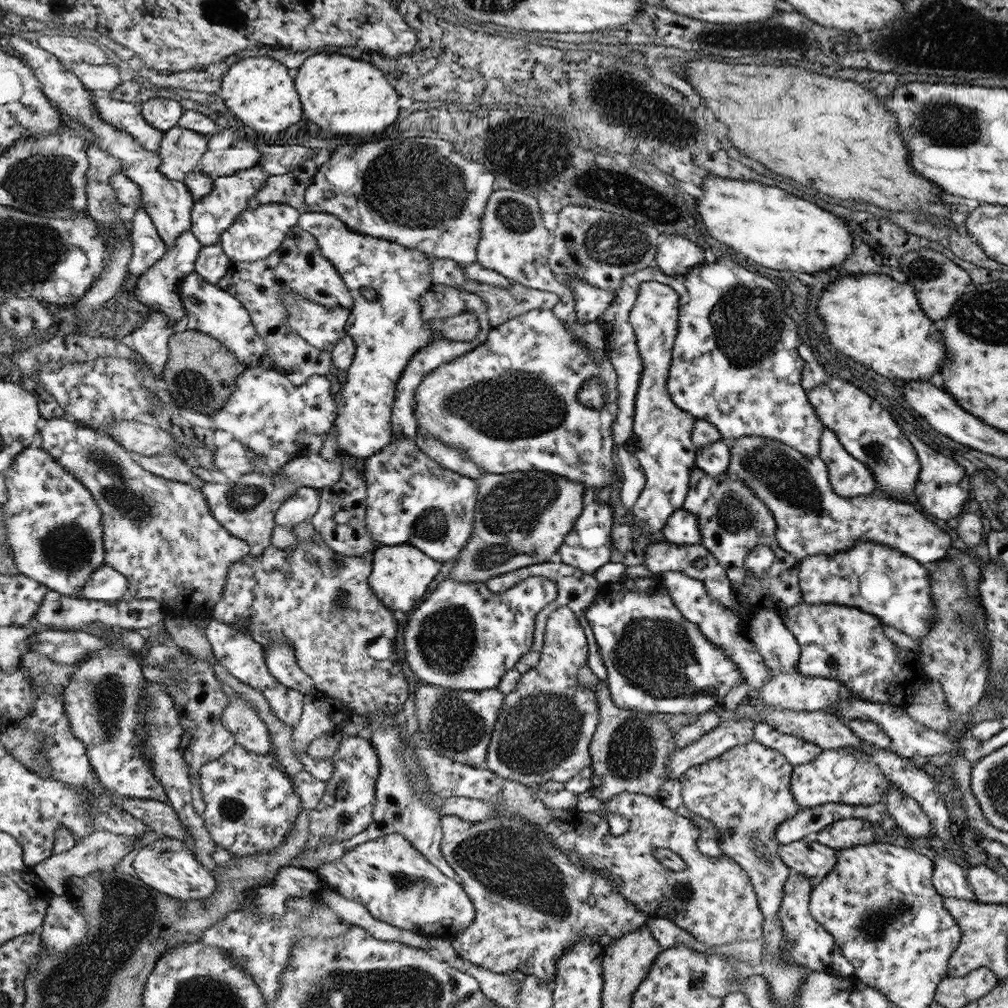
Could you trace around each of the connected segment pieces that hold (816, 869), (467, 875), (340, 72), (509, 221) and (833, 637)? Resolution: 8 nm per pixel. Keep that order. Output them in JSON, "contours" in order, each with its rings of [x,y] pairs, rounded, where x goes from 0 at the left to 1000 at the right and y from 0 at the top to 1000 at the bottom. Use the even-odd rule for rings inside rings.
{"contours":[[[[797,832],[774,838],[773,848],[784,865],[800,869],[806,880],[824,865],[829,854],[829,844],[825,840],[811,834],[799,835]]],[[[493,809],[467,816],[454,810],[438,811],[437,846],[455,869],[454,875],[471,900],[471,913],[448,930],[447,938],[455,950],[493,966],[505,963],[529,967],[539,974],[551,973],[555,950],[580,930],[596,927],[611,931],[638,919],[644,909],[632,903],[624,892],[609,883],[607,873],[594,862],[583,860],[576,852],[557,845],[533,819],[517,811]]],[[[313,54],[307,62],[299,63],[293,73],[295,93],[299,93],[299,105],[303,105],[303,115],[316,125],[318,135],[338,135],[338,133],[374,133],[384,127],[394,117],[394,93],[382,81],[382,75],[364,62],[356,62],[338,54]]],[[[489,189],[489,196],[484,196],[476,219],[476,241],[472,245],[472,261],[493,269],[493,272],[498,272],[507,280],[513,280],[520,285],[553,292],[555,299],[548,306],[548,311],[560,320],[574,319],[570,312],[569,295],[563,287],[553,281],[546,269],[545,228],[537,220],[531,197],[517,189]],[[519,264],[529,264],[531,274],[521,274]]],[[[795,597],[774,607],[775,617],[794,640],[794,650],[789,665],[795,671],[821,673],[842,684],[854,695],[882,697],[885,700],[900,703],[913,681],[920,674],[915,659],[906,646],[888,641],[878,630],[877,620],[865,609],[840,600],[829,598]]]]}

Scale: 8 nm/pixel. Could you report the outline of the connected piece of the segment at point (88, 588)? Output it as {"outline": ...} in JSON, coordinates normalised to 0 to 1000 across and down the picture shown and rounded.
{"outline":[[[102,561],[85,577],[80,592],[115,598],[128,587],[128,574],[111,562]]]}

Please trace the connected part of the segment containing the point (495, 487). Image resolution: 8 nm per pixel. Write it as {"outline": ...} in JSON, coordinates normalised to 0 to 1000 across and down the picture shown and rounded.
{"outline":[[[532,466],[501,470],[482,468],[469,476],[472,478],[473,490],[468,530],[444,566],[444,573],[453,577],[477,577],[480,579],[487,572],[520,562],[543,558],[545,552],[551,550],[553,545],[559,541],[560,534],[566,528],[571,514],[578,508],[576,495],[579,482],[575,478],[566,478],[559,471],[533,468]]]}

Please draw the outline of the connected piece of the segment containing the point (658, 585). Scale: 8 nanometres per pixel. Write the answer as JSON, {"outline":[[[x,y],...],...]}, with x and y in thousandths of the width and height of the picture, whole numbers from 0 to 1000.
{"outline":[[[646,569],[642,573],[631,574],[616,574],[614,573],[610,577],[598,578],[594,581],[592,589],[588,592],[588,595],[582,601],[579,607],[580,615],[586,622],[589,636],[591,637],[599,664],[601,665],[601,681],[606,687],[607,696],[618,704],[633,704],[635,706],[642,706],[644,708],[658,707],[658,708],[670,708],[675,710],[690,710],[703,705],[704,703],[711,702],[717,693],[717,690],[721,689],[723,685],[726,685],[727,681],[733,680],[738,675],[737,670],[733,662],[723,653],[722,649],[719,649],[718,645],[715,645],[712,641],[709,641],[706,637],[695,629],[692,621],[689,621],[687,617],[675,608],[675,605],[671,604],[670,598],[667,596],[666,590],[663,588],[663,584],[656,578],[656,570]]]}

